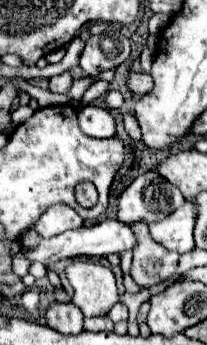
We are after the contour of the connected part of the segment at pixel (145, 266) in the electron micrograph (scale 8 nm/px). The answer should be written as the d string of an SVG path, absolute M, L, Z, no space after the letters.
M144 222L132 224L132 230L140 234L140 242L134 250L132 260L132 278L136 284L154 286L174 276L178 268L178 254L172 250L164 250L164 247L148 238L148 226Z

